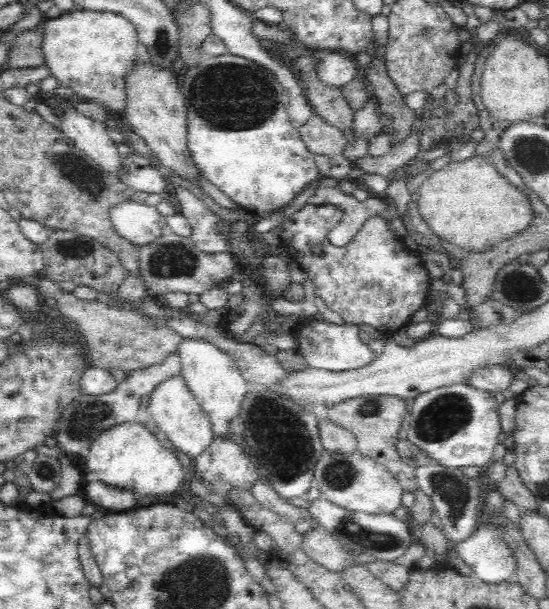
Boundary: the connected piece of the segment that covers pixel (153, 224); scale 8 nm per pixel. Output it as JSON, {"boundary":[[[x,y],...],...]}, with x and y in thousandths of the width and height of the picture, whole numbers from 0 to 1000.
{"boundary":[[[244,328],[215,333],[199,350],[211,384],[248,406],[262,407],[295,388],[304,363],[281,340]]]}

